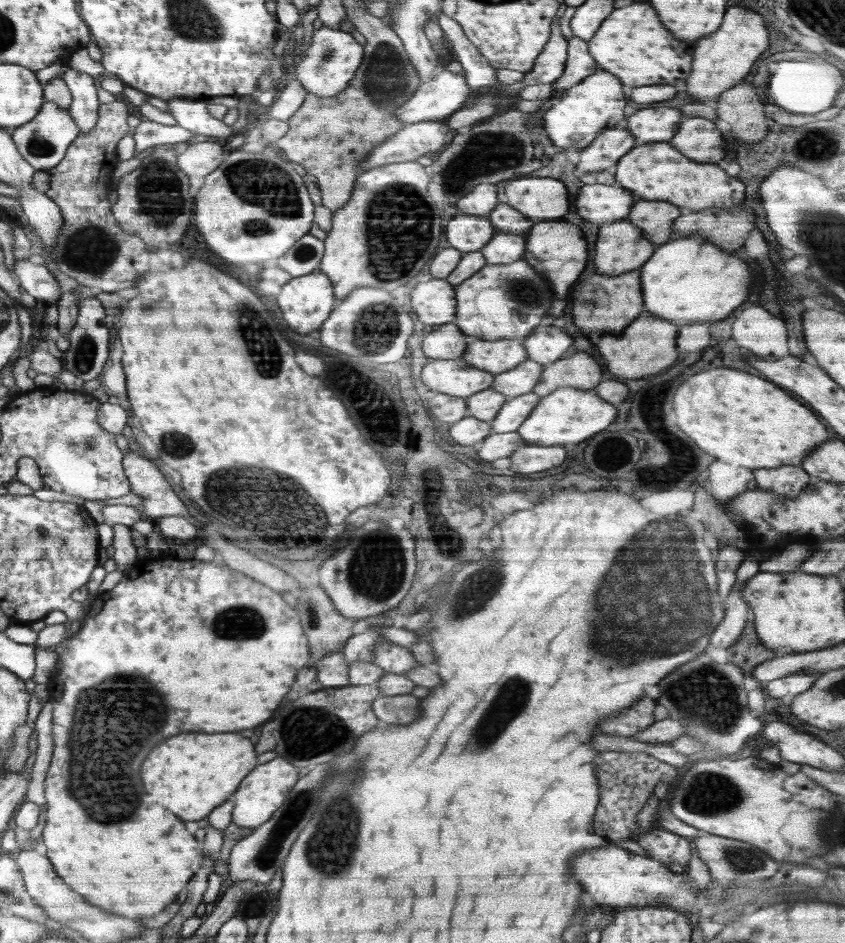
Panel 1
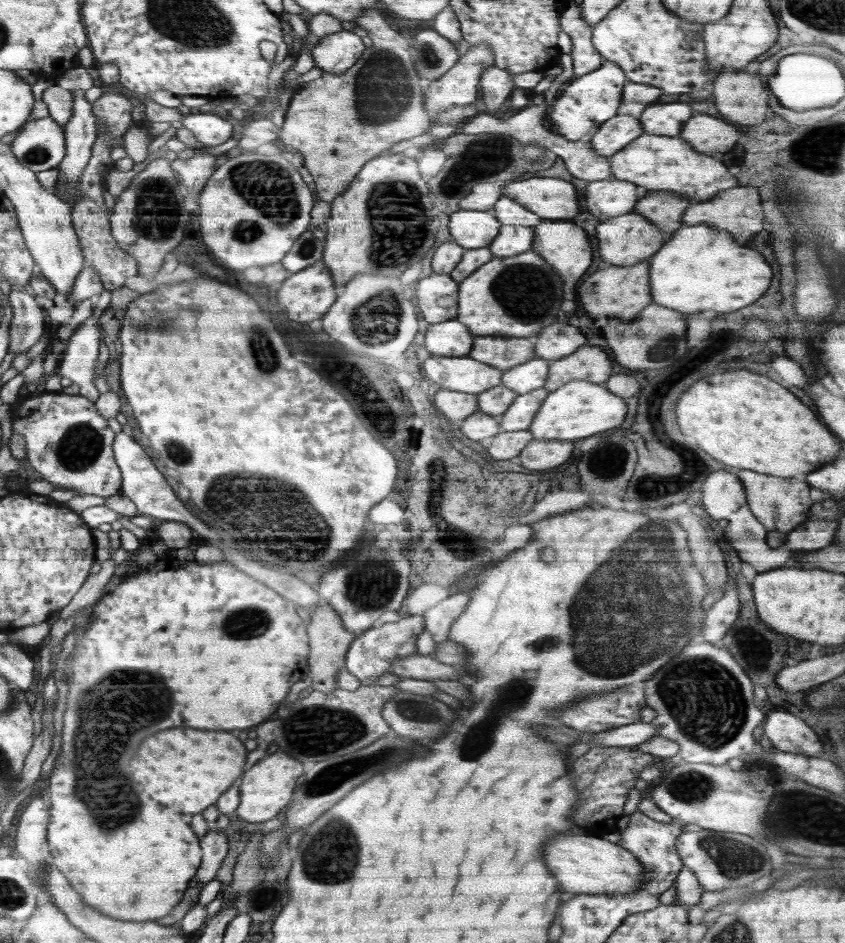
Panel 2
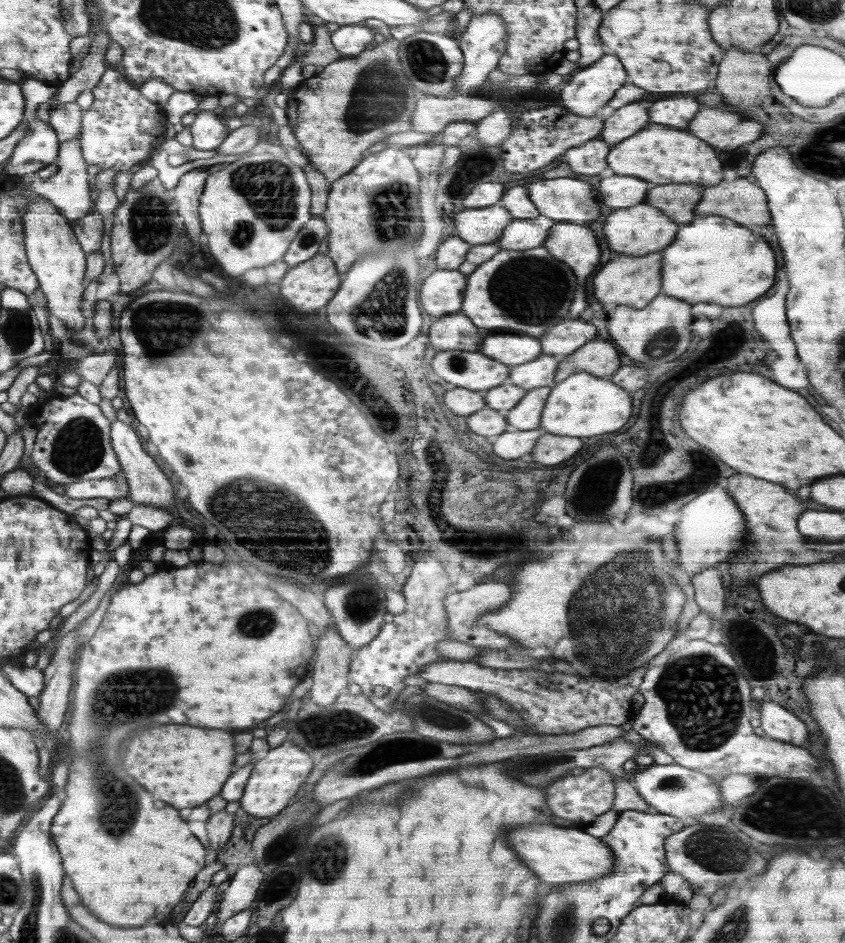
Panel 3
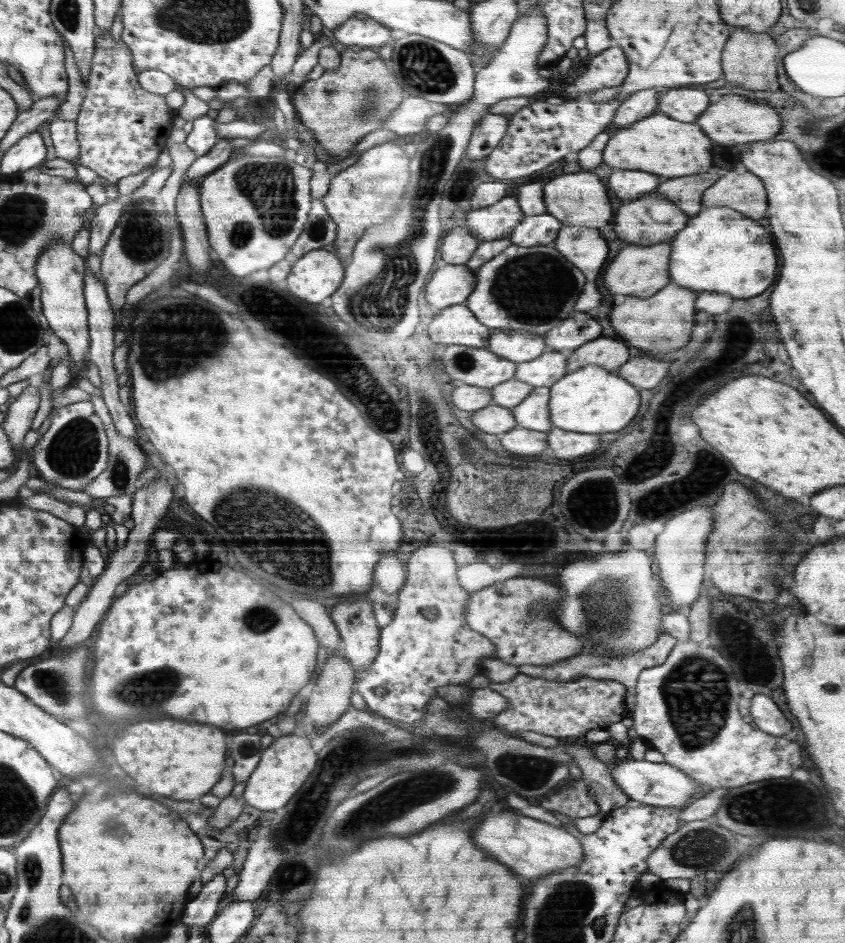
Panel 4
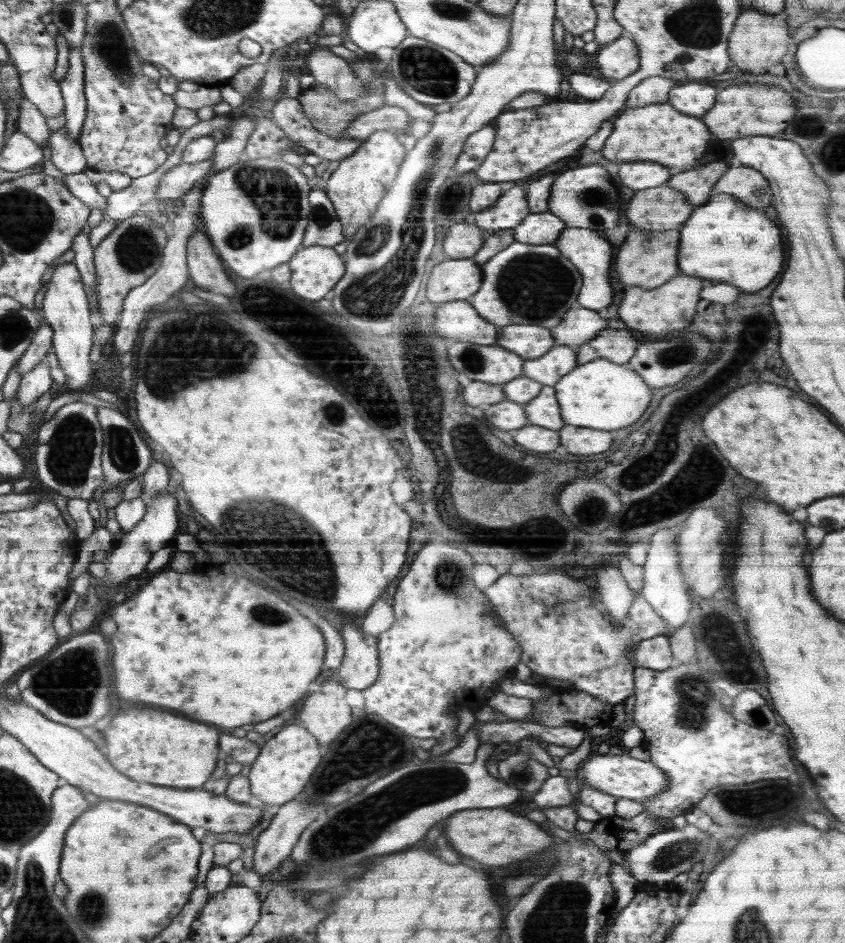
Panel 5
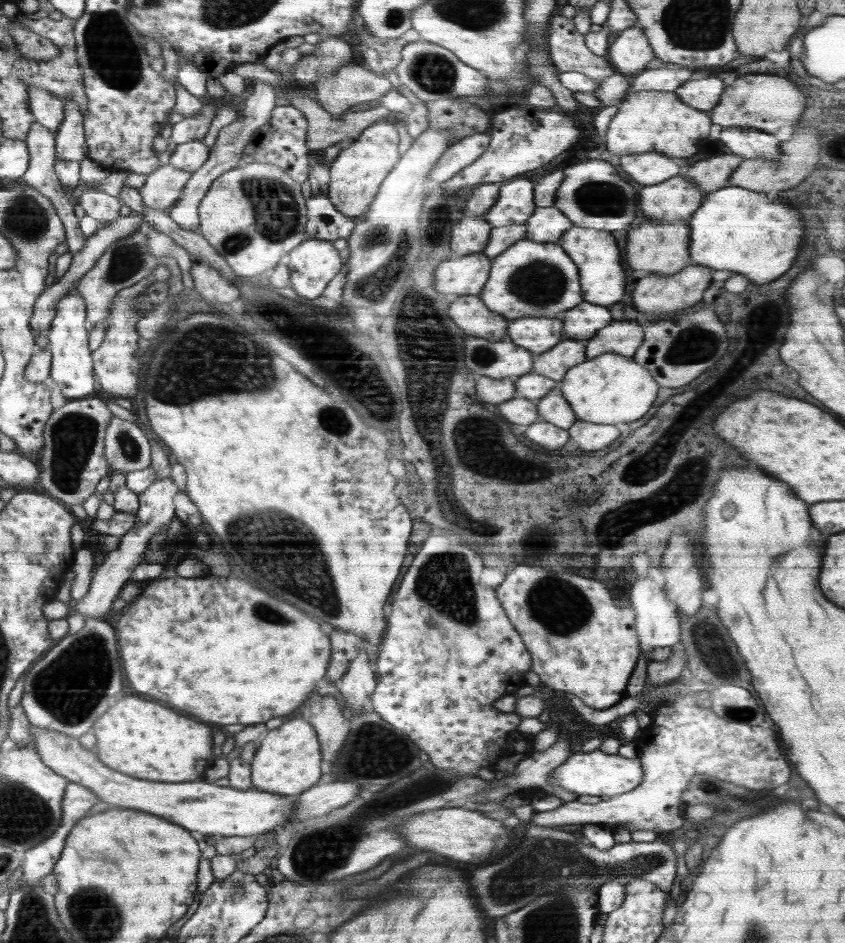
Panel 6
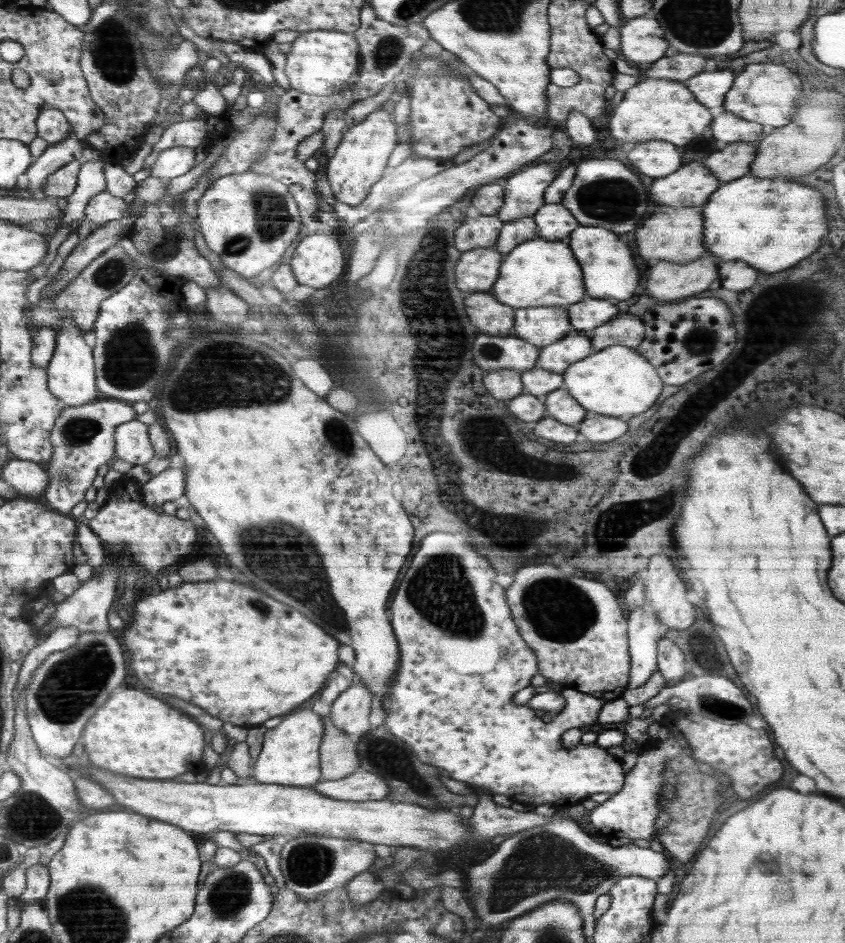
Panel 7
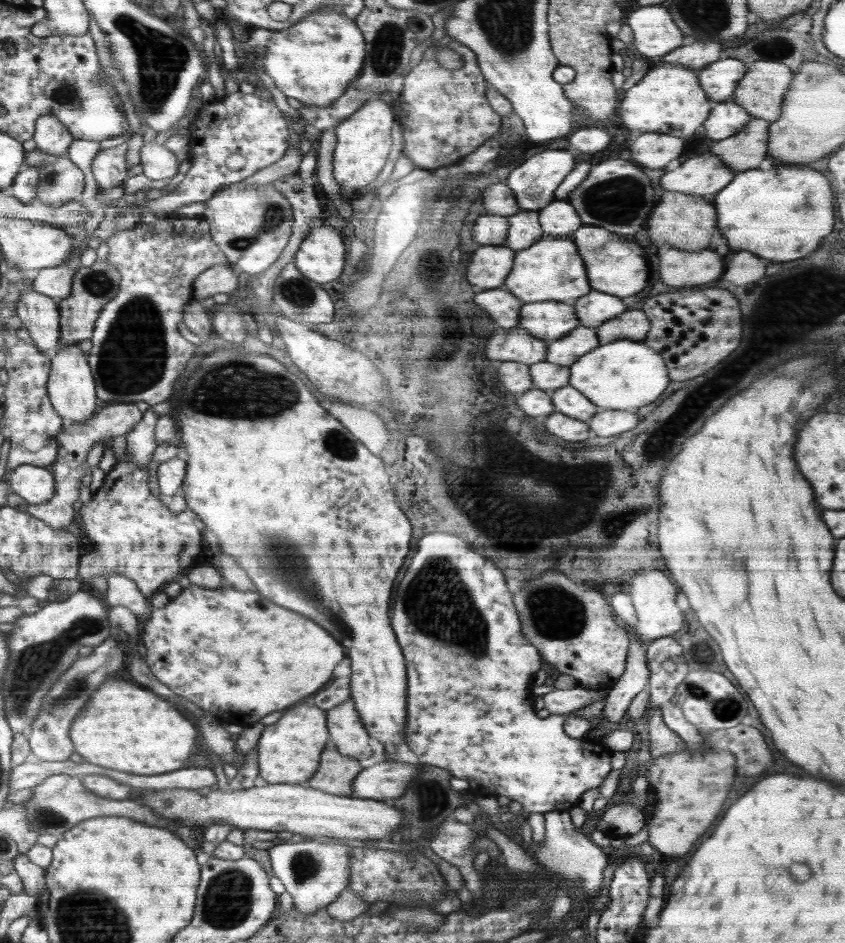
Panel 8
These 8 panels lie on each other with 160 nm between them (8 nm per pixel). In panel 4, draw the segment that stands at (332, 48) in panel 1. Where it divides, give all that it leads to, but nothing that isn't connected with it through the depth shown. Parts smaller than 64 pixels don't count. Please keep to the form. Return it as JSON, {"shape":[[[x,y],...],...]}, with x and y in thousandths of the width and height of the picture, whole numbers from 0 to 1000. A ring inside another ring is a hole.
{"shape":[[[434,16],[434,20],[417,18],[402,29],[394,31],[395,41],[402,47],[412,49],[424,48],[430,52],[449,52],[457,46],[464,47],[466,42],[462,31],[451,23],[445,23]]]}

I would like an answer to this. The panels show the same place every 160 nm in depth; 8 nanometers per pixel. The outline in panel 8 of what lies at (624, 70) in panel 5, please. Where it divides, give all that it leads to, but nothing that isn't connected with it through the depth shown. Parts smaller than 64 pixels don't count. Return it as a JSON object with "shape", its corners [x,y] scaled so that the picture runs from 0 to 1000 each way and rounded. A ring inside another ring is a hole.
{"shape":[[[787,2],[750,7],[743,12],[741,25],[748,30],[748,50],[759,59],[786,59],[807,49],[809,37],[798,25]]]}

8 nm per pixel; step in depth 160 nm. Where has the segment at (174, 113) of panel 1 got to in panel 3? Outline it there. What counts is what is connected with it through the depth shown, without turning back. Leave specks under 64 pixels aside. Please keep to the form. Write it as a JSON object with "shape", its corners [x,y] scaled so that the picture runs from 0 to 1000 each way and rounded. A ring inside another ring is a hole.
{"shape":[[[236,119],[225,134],[227,140],[227,156],[234,159],[256,159],[270,145],[269,135],[260,129],[260,125],[252,119]]]}

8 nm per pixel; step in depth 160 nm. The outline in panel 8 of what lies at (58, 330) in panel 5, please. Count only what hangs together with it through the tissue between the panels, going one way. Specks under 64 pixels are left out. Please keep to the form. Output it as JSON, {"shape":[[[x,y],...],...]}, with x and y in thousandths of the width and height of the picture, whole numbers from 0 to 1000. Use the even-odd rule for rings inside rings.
{"shape":[[[92,365],[73,368],[60,381],[60,391],[56,403],[56,416],[62,431],[67,438],[83,448],[96,449],[112,440],[116,422],[111,414],[111,394],[105,386],[104,378]]]}

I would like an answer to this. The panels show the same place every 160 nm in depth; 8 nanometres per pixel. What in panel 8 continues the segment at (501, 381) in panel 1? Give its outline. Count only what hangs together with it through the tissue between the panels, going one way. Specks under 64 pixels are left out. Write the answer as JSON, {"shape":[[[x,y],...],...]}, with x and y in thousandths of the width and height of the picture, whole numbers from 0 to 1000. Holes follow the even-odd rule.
{"shape":[[[684,345],[665,358],[649,365],[645,382],[665,388],[679,386],[709,365],[705,347]]]}

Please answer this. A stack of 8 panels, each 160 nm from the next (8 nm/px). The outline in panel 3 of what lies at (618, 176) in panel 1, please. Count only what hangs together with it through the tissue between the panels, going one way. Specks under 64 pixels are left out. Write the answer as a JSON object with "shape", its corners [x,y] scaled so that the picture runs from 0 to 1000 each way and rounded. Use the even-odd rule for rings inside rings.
{"shape":[[[769,131],[767,136],[755,139],[753,144],[721,157],[718,164],[721,182],[729,182],[736,187],[753,187],[774,195],[793,195],[793,193],[819,193],[831,197],[845,198],[854,191],[863,190],[859,179],[845,159],[833,153],[828,146],[798,138],[798,136],[781,136],[781,131]]]}

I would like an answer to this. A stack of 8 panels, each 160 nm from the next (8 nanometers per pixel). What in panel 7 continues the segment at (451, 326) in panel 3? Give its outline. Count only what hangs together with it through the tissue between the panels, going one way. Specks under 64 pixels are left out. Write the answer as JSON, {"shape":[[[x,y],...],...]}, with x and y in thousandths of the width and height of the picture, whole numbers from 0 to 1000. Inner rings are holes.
{"shape":[[[555,310],[549,318],[551,333],[567,352],[585,356],[604,355],[607,350],[609,328],[589,320],[580,310]]]}

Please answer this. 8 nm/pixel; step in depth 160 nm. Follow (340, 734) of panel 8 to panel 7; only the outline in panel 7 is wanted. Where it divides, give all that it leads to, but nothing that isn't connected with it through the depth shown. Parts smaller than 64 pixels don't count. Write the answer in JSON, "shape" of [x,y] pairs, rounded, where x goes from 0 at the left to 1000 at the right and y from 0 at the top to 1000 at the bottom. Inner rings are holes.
{"shape":[[[421,720],[417,727],[394,742],[389,759],[394,764],[393,768],[412,777],[419,787],[428,786],[428,780],[439,776],[436,760],[440,753],[440,740],[436,729]]]}

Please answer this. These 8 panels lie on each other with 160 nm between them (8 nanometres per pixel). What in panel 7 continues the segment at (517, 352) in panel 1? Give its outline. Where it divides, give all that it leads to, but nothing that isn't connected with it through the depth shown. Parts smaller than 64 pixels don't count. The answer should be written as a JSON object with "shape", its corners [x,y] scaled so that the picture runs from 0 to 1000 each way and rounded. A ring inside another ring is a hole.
{"shape":[[[670,326],[611,327],[605,354],[637,368],[656,365],[676,350]]]}

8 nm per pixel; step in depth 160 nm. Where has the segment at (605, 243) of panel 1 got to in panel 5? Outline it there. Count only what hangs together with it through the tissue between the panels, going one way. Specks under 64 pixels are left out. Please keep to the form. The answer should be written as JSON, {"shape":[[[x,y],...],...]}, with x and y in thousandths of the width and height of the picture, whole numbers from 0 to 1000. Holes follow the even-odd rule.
{"shape":[[[788,195],[751,206],[741,223],[741,231],[751,243],[786,246],[806,242],[821,223],[807,204],[791,199]]]}

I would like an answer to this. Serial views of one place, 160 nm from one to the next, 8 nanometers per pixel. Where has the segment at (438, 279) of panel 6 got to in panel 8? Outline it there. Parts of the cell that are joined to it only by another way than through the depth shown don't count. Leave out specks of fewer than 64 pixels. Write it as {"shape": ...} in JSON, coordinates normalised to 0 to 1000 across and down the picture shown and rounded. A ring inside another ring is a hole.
{"shape":[[[594,260],[566,261],[553,283],[554,299],[573,306],[595,304],[608,279],[611,266]]]}

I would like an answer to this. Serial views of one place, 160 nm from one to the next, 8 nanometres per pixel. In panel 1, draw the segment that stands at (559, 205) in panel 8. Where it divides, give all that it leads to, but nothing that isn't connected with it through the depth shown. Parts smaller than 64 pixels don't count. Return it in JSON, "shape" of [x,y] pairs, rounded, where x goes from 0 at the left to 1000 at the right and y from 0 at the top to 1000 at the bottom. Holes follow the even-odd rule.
{"shape":[[[588,247],[569,264],[576,280],[606,280],[619,275],[621,251],[614,248]]]}

